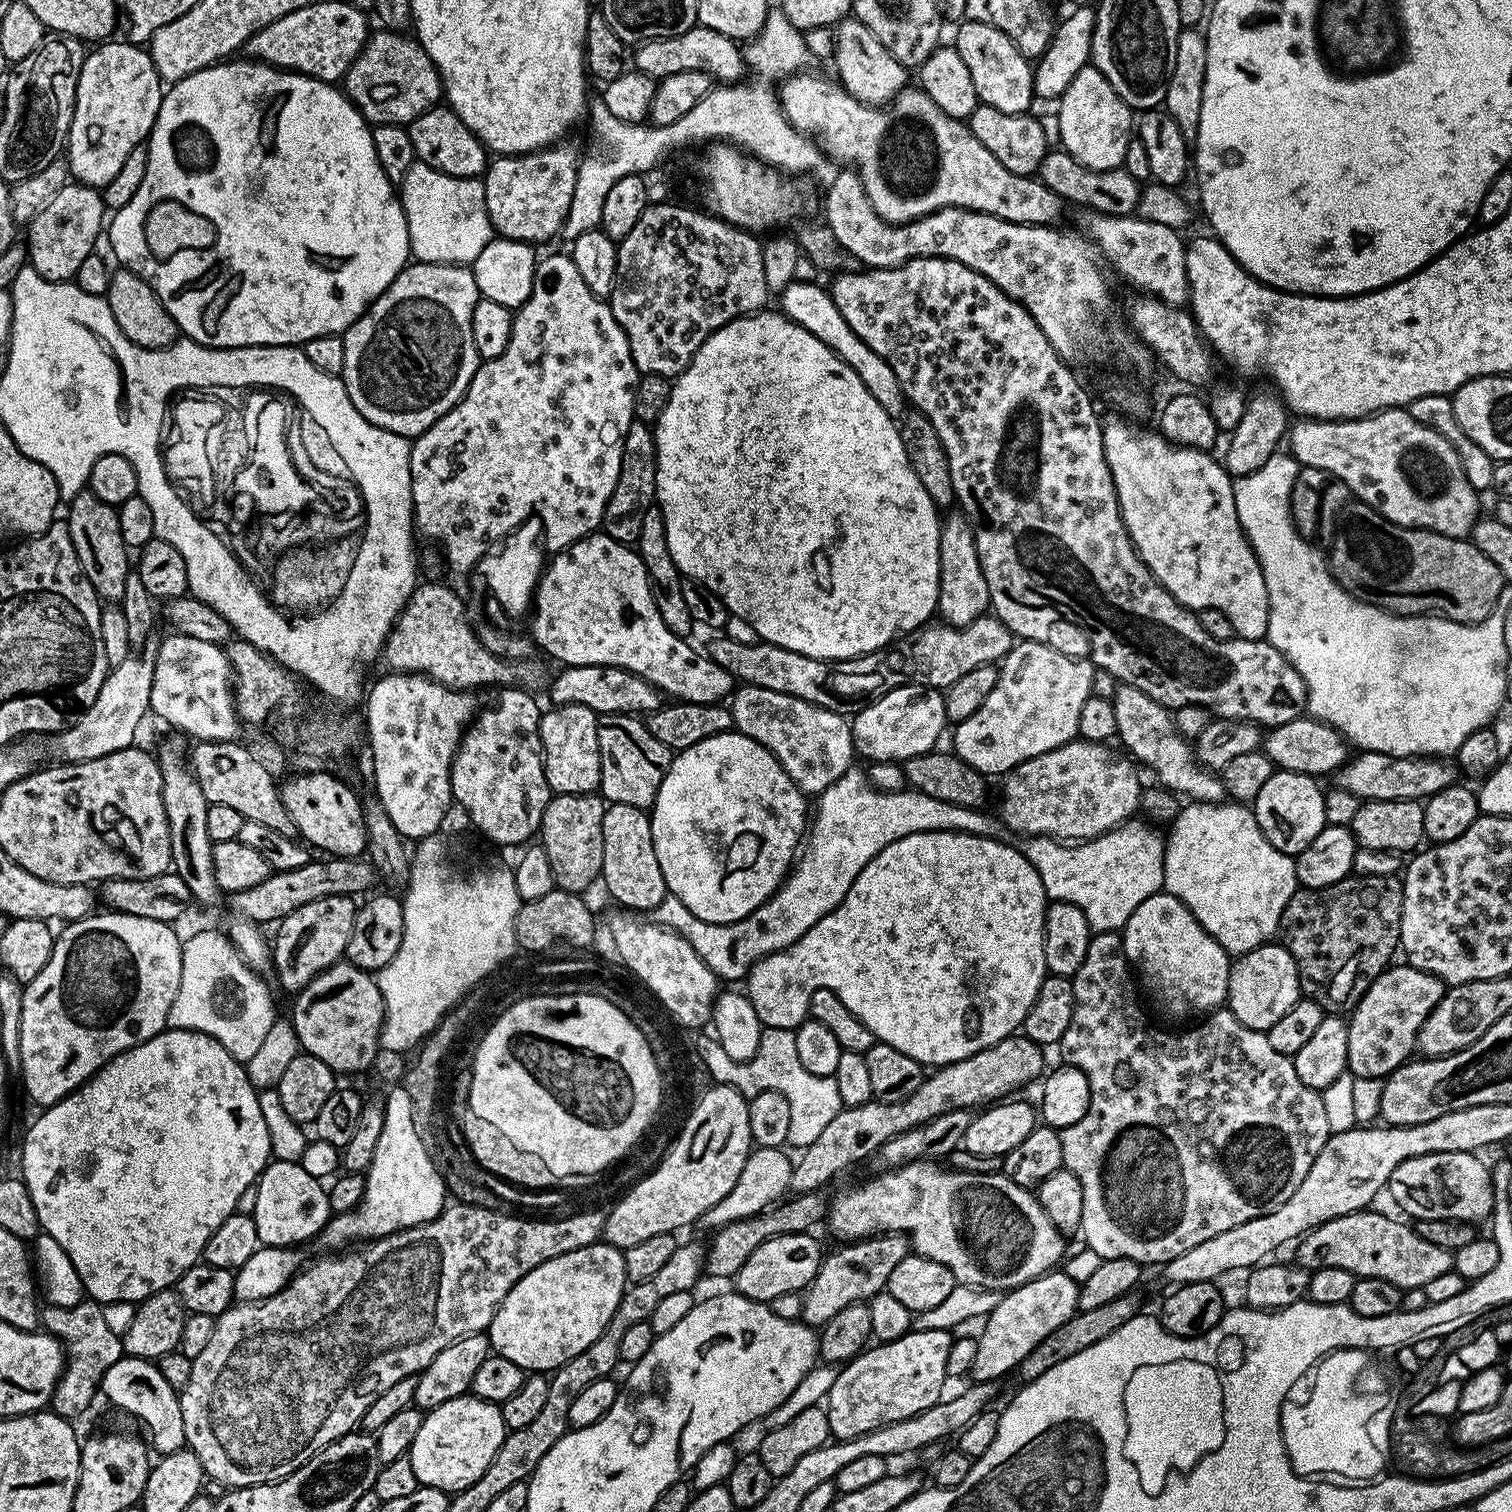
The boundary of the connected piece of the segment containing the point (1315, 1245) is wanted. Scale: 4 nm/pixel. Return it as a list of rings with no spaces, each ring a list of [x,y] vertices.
[[[1361,1210],[1336,1216],[1313,1228],[1299,1241],[1300,1249],[1295,1259],[1300,1267],[1350,1270],[1350,1274],[1357,1278],[1382,1278],[1382,1282],[1390,1282],[1405,1290],[1423,1290],[1426,1282],[1453,1271],[1453,1253],[1426,1242],[1426,1238],[1418,1235],[1411,1223],[1403,1224],[1384,1212],[1372,1211]]]

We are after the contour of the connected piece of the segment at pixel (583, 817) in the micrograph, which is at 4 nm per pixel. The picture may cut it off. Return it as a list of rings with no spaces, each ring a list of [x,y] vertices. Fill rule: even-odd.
[[[596,792],[586,794],[556,794],[542,814],[538,844],[544,848],[553,871],[555,887],[587,893],[592,883],[601,879],[604,871],[604,847],[602,846],[602,818],[606,801]]]

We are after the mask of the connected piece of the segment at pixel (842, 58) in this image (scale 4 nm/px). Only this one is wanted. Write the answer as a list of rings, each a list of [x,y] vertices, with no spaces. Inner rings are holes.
[[[845,18],[841,20],[839,24],[835,25],[834,65],[835,64],[837,72],[835,75],[838,77],[839,83],[855,100],[860,100],[863,104],[875,104],[877,106],[891,105],[896,93],[901,91],[901,89],[909,83],[909,69],[900,64],[898,58],[894,58],[894,54],[890,54],[890,50],[886,50],[886,46],[882,46],[882,42],[878,42],[878,38],[874,38],[874,34],[870,34],[870,30],[862,21],[855,18]]]

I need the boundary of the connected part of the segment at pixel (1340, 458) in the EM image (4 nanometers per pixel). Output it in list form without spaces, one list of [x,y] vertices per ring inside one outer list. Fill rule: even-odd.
[[[1385,408],[1371,416],[1361,416],[1359,420],[1300,418],[1291,425],[1286,444],[1292,447],[1289,449],[1291,455],[1296,457],[1297,464],[1305,468],[1317,468],[1346,482],[1349,493],[1359,503],[1368,504],[1395,524],[1464,538],[1471,533],[1481,515],[1481,497],[1466,478],[1458,450],[1454,450],[1454,446],[1442,438],[1442,434],[1418,422],[1404,408]]]

